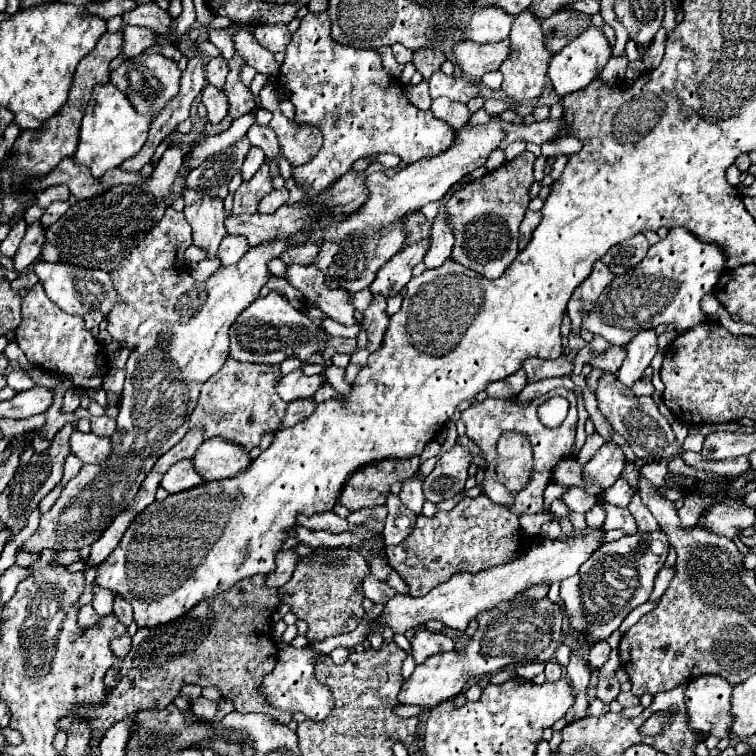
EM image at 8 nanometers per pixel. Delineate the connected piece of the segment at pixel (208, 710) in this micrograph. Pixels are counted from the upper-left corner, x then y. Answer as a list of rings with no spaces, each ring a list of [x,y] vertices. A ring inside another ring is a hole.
[[[199,697],[195,703],[193,703],[193,713],[203,717],[203,719],[213,719],[215,713],[219,711],[219,705],[217,701],[209,701],[205,697]]]

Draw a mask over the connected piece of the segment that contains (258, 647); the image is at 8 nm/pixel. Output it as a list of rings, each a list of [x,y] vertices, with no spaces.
[[[253,575],[239,581],[231,591],[201,601],[187,615],[167,625],[139,629],[133,637],[129,657],[125,657],[119,667],[117,675],[121,679],[111,689],[109,701],[91,709],[77,707],[77,713],[87,717],[93,739],[133,711],[167,707],[179,695],[183,683],[201,687],[213,685],[223,697],[233,699],[237,711],[269,713],[279,723],[287,725],[293,719],[293,713],[271,709],[257,693],[263,675],[273,671],[277,661],[277,645],[269,633],[269,615],[277,605],[277,589],[265,587],[265,575]]]

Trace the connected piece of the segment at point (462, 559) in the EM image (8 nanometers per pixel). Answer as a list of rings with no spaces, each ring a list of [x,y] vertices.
[[[479,495],[477,499],[463,497],[451,511],[437,511],[433,517],[419,515],[413,533],[399,545],[387,547],[387,559],[411,587],[409,595],[421,597],[457,571],[477,573],[523,556],[527,548],[523,542],[528,538],[517,515],[507,507],[493,503],[487,495]]]

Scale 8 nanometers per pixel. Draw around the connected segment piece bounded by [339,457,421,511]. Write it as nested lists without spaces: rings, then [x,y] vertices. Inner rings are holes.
[[[413,457],[385,459],[369,467],[359,467],[341,489],[339,503],[343,503],[351,511],[383,505],[383,493],[389,493],[393,483],[409,479],[419,469],[419,465],[419,457]]]

